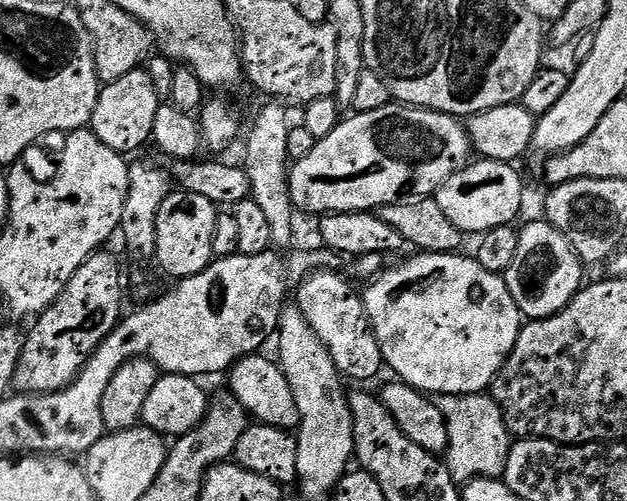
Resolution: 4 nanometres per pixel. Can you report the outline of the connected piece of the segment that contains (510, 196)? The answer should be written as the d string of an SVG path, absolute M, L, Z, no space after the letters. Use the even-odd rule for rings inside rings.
M476 159L446 180L434 199L449 222L465 234L482 234L497 226L515 224L523 208L523 180L514 163L505 160Z

